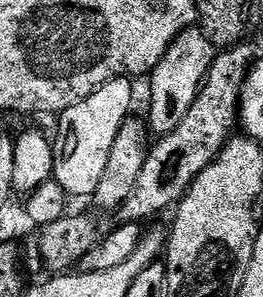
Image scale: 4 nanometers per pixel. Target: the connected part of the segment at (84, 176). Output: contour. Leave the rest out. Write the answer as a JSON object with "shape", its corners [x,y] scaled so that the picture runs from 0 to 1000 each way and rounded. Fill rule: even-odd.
{"shape":[[[468,263],[395,276],[335,330],[289,343],[247,377],[243,397],[221,418],[221,471],[213,458],[213,495],[205,505],[205,589],[198,603],[251,643],[255,663],[327,660],[354,663],[380,596],[395,586],[395,569],[411,559],[411,519],[426,519],[426,478],[441,478],[441,451],[456,451],[456,424],[498,387],[494,360],[510,350],[510,296],[490,266]]]}

